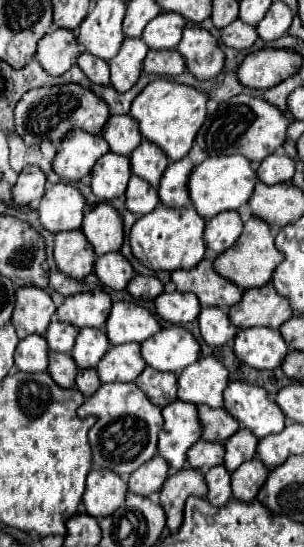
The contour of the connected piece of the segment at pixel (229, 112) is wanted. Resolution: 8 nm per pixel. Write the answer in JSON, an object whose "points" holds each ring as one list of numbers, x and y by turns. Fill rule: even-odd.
{"points":[[240,94,240,96,234,96,226,102,222,102,218,106,218,110,204,120,202,128,196,134,196,144,208,156,240,154,240,156,248,158,252,164,258,164,266,156,274,154,276,148,280,148,284,144,286,126,288,126,288,120,276,106,272,106,260,98,254,98,250,94]]}

